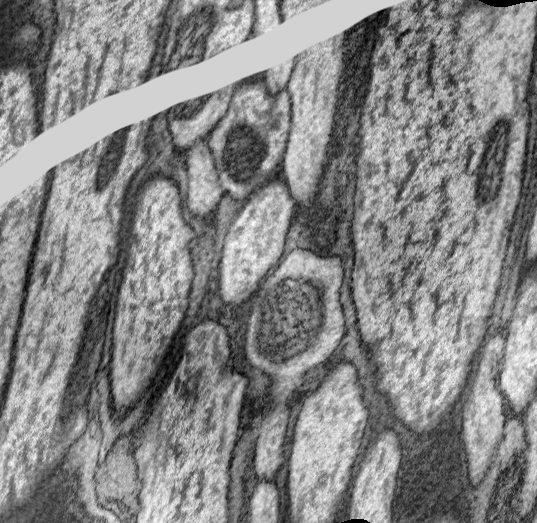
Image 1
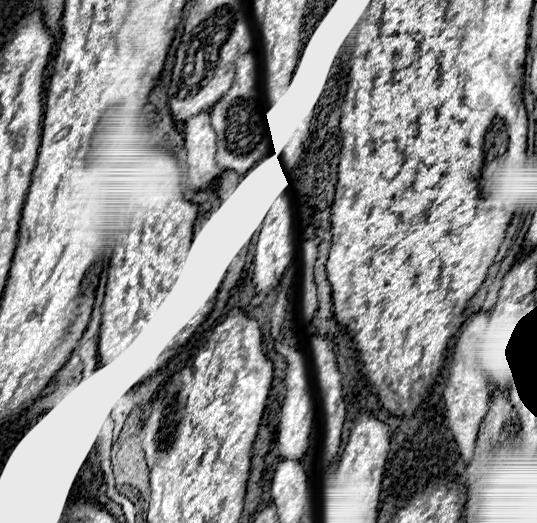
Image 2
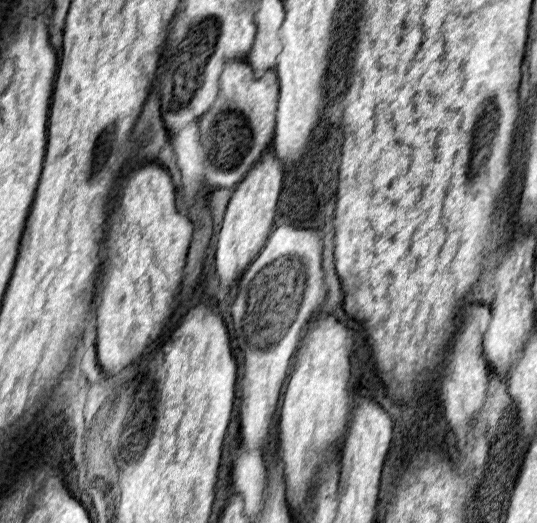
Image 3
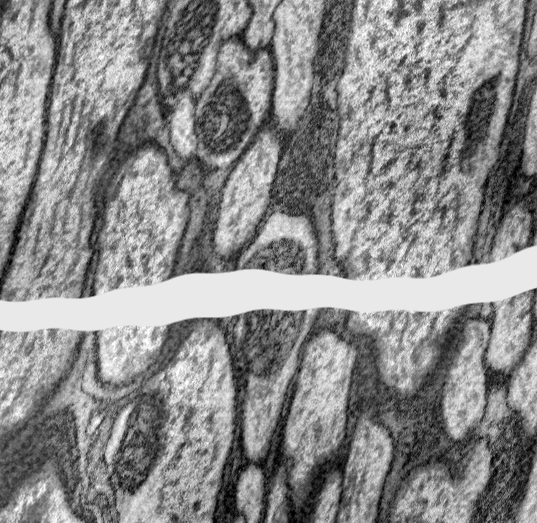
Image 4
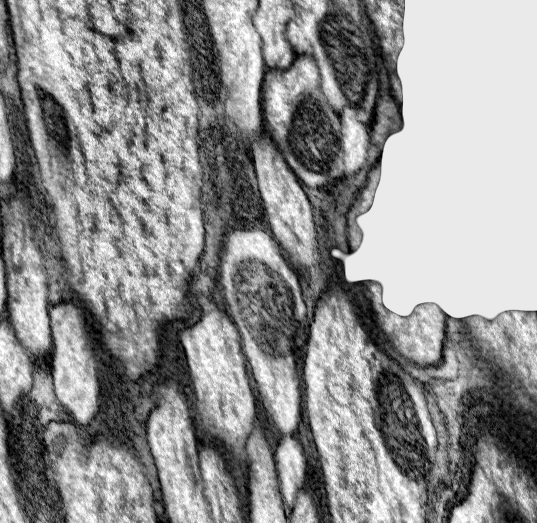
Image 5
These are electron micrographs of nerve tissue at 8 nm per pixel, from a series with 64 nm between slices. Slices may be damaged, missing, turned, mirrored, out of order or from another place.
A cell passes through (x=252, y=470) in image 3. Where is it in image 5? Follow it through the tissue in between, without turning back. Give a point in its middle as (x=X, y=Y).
(x=290, y=456)

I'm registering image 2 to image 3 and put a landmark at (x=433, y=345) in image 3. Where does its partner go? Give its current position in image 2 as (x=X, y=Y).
(x=427, y=352)

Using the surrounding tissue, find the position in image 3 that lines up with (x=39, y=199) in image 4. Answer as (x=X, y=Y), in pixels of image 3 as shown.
(x=40, y=208)

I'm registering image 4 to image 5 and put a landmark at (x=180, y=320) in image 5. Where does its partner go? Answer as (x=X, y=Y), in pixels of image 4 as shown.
(x=358, y=336)

